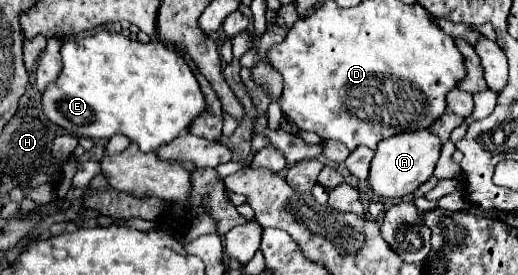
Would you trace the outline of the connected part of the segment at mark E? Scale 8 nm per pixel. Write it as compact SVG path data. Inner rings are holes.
M108 31L66 41L62 47L60 77L42 93L42 111L54 125L90 139L110 139L122 133L138 143L140 151L156 151L160 145L174 141L190 127L204 107L204 95L196 77L174 49L158 41L130 41L124 35Z

